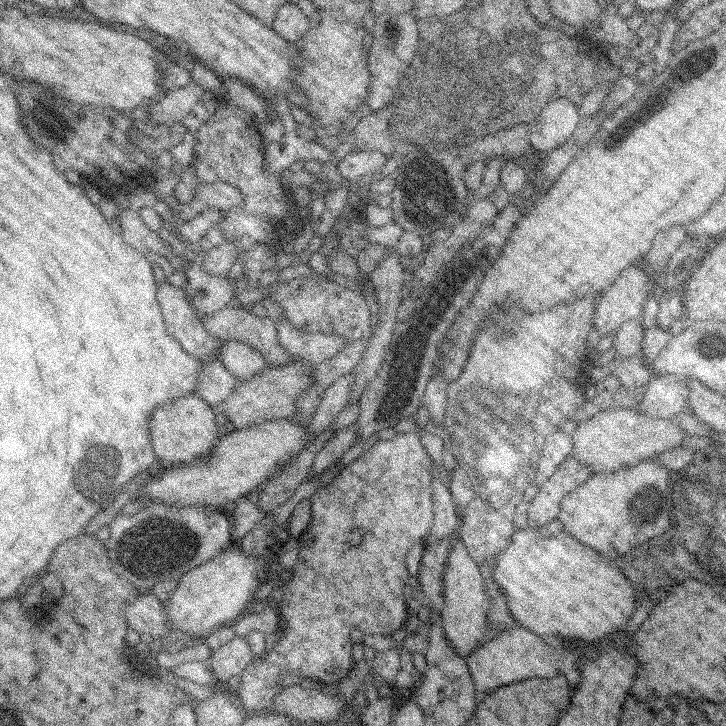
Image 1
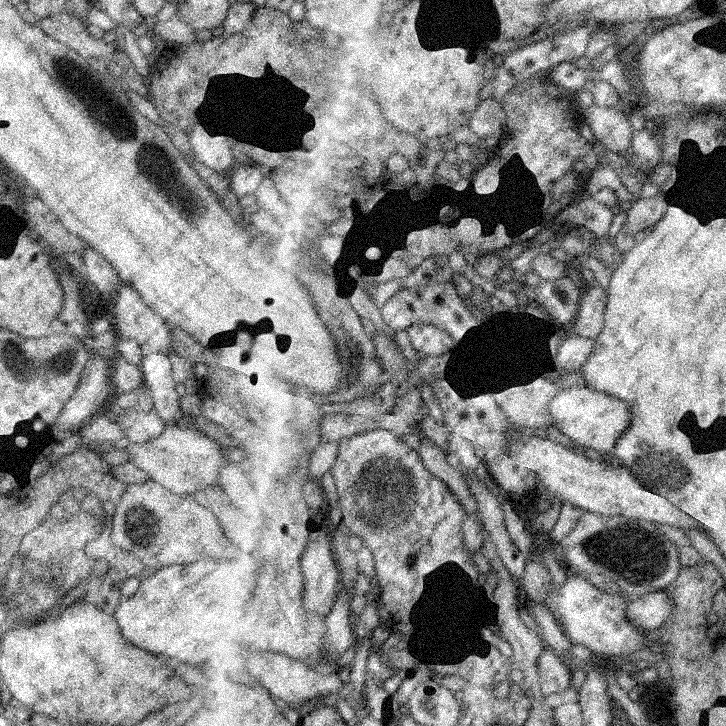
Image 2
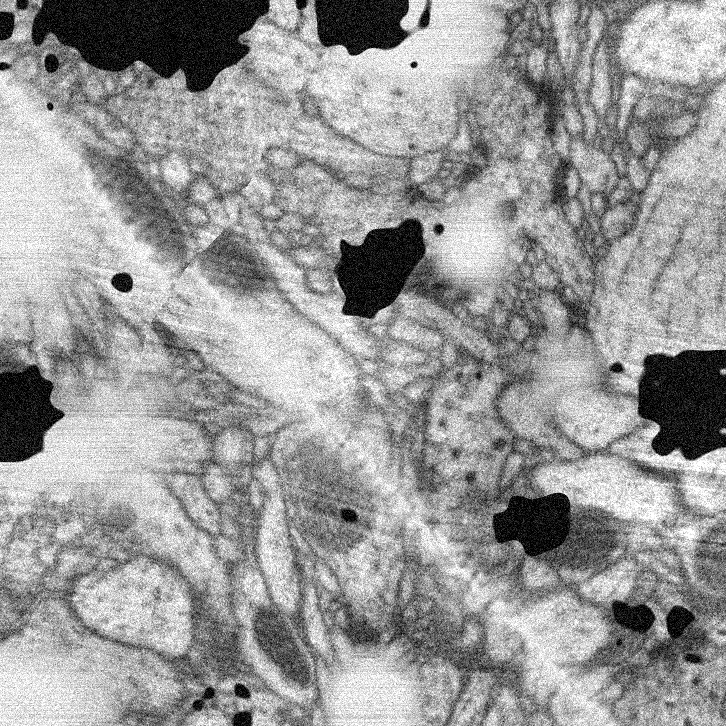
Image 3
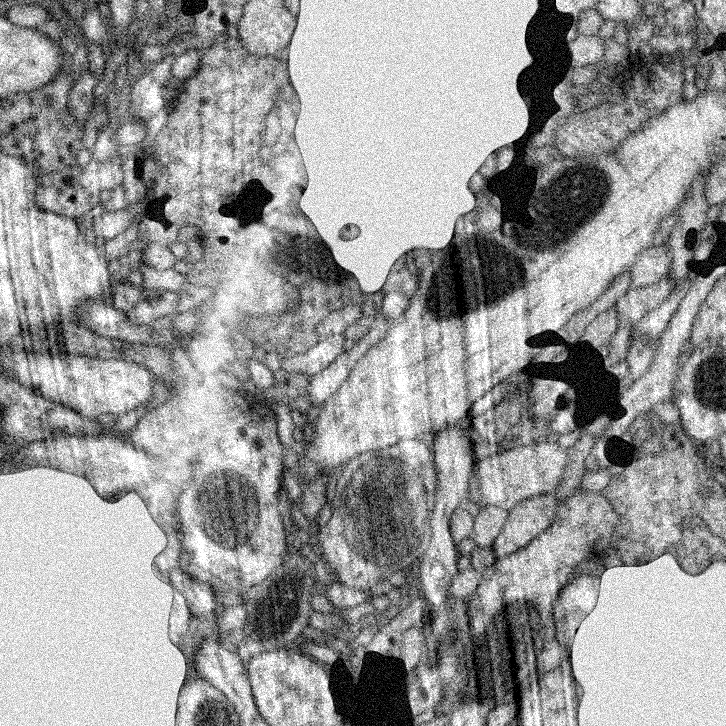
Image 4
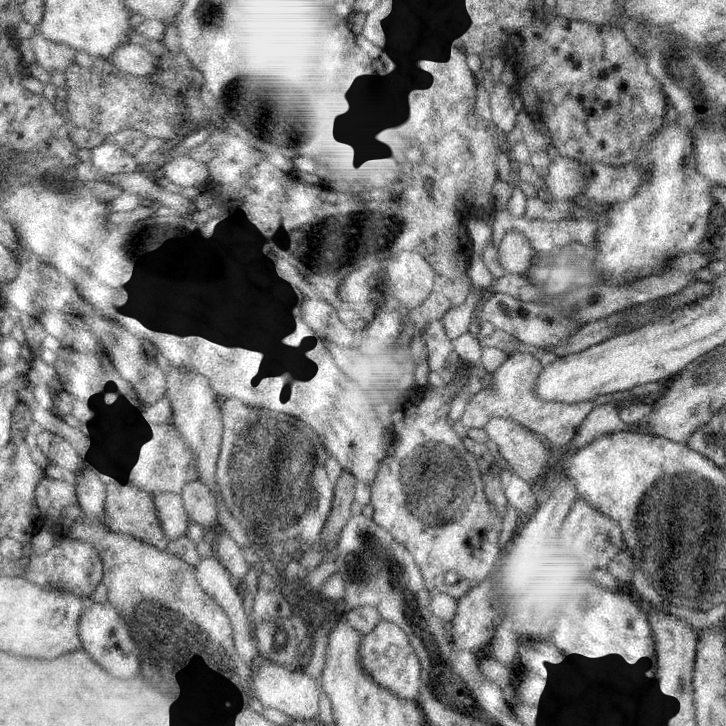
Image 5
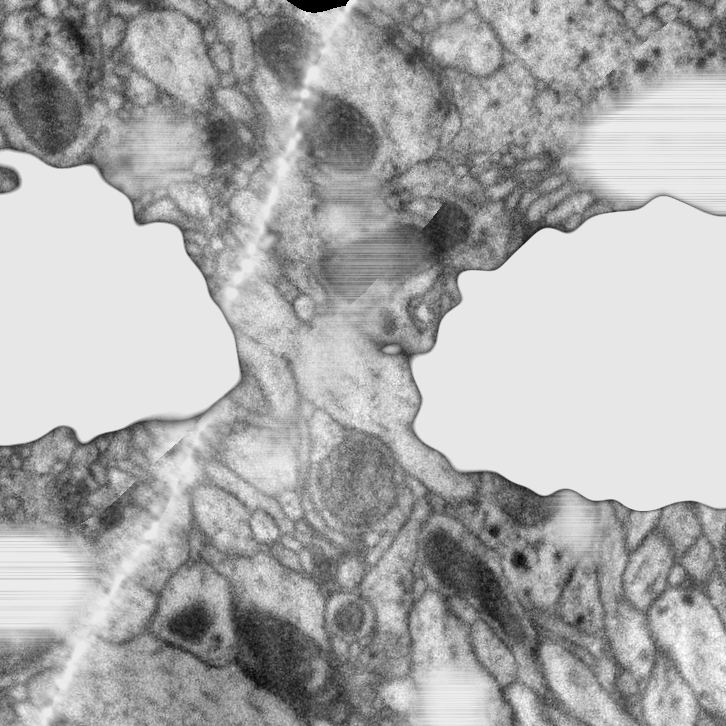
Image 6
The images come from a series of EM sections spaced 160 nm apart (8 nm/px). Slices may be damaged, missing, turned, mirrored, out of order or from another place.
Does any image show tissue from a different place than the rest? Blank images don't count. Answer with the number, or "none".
none

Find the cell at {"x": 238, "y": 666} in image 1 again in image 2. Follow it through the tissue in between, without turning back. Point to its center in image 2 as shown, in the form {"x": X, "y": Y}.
{"x": 555, "y": 678}

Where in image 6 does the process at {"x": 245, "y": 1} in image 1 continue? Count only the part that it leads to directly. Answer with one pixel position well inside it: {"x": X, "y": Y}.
{"x": 470, "y": 44}

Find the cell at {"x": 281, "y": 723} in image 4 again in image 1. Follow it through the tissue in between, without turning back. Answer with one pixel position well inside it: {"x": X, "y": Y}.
{"x": 386, "y": 493}

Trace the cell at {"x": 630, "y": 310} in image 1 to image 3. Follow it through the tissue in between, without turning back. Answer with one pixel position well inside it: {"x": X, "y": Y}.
{"x": 130, "y": 366}

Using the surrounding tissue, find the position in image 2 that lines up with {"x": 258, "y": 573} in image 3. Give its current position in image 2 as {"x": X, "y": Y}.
{"x": 299, "y": 570}

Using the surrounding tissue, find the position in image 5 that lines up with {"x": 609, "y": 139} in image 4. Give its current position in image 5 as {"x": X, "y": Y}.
{"x": 18, "y": 120}

